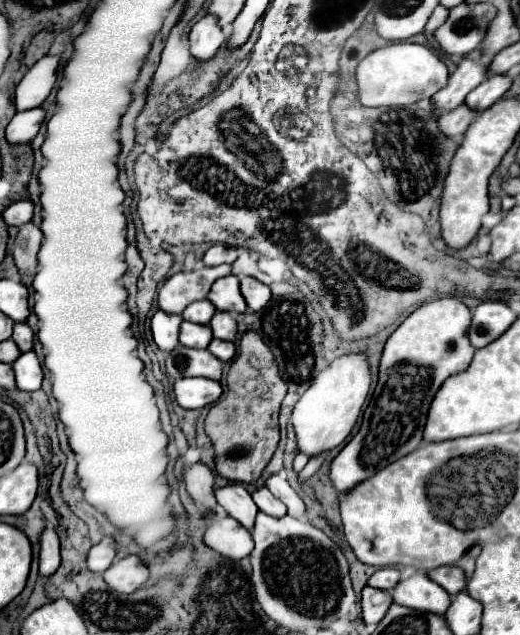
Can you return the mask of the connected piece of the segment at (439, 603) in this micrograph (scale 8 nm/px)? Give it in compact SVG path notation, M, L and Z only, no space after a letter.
M421 571L397 583L397 587L393 589L393 601L403 607L429 611L437 615L445 615L451 603L449 593L443 587L437 587L437 583L433 583L427 577L427 573Z

